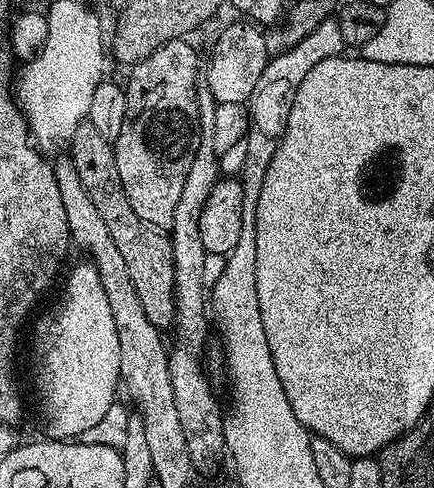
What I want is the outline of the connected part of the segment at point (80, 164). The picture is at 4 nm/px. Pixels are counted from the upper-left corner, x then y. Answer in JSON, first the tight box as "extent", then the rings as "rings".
{"extent":[69,123,175,331],"rings":[[[90,123],[77,127],[69,142],[69,160],[77,167],[77,175],[81,175],[81,187],[89,191],[89,199],[97,207],[101,219],[105,219],[105,227],[109,227],[109,235],[113,235],[113,243],[117,243],[117,251],[125,258],[125,267],[129,270],[129,279],[133,279],[133,288],[137,290],[137,299],[141,299],[141,308],[149,315],[149,323],[153,323],[160,331],[167,331],[175,323],[175,268],[173,267],[173,247],[171,238],[166,232],[146,225],[129,207],[129,199],[125,195],[125,187],[121,187],[121,175],[117,175],[117,159],[112,142],[106,141]]]}

